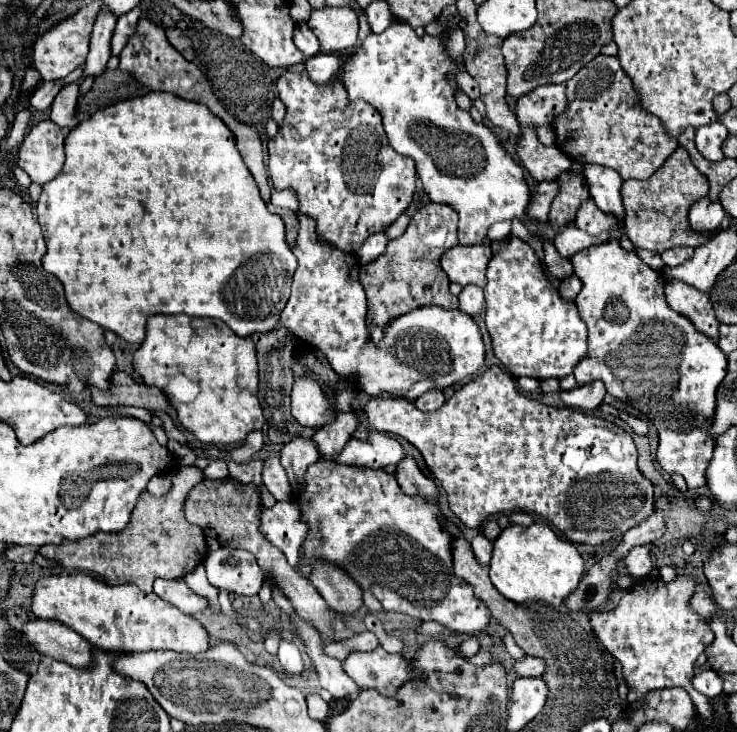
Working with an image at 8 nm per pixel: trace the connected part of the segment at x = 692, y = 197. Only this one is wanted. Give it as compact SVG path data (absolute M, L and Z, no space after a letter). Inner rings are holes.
M677 147L671 157L647 179L647 181L635 181L629 179L623 183L623 205L625 205L625 231L627 237L635 247L649 249L655 253L663 253L677 245L689 245L697 247L703 241L709 239L709 235L695 235L687 223L687 211L689 207L705 197L709 191L709 183L703 173L699 173L685 147Z

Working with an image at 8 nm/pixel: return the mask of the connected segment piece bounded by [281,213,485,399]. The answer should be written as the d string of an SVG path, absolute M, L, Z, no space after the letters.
M301 213L297 215L299 235L291 251L299 267L293 277L291 297L281 311L281 323L305 343L315 345L337 375L355 379L359 389L371 397L391 393L403 399L417 399L431 389L451 387L481 371L485 365L481 329L459 309L447 311L437 305L419 307L393 319L381 345L373 345L365 327L367 298L359 282L358 258L321 241L315 233L315 221Z

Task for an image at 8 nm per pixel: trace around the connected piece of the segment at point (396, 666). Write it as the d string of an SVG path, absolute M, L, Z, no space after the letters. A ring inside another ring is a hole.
M383 647L369 653L351 653L343 661L343 669L361 689L373 687L383 691L383 695L391 695L399 683L411 679L411 675L419 675L419 671L415 671L407 659L401 655L391 655Z

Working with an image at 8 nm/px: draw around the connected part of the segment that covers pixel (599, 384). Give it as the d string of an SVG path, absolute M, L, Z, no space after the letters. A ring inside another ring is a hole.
M593 381L581 387L575 387L571 391L561 391L561 401L571 409L597 409L603 401L605 385L603 381Z

